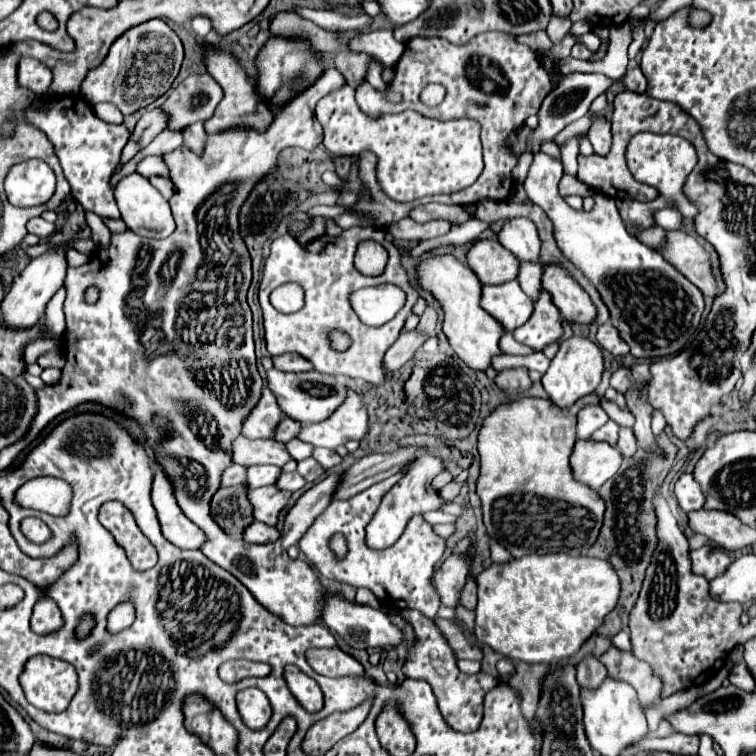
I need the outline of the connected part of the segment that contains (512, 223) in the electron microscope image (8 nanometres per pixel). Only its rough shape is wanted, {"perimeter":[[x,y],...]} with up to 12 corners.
{"perimeter":[[510,218],[498,240],[518,260],[540,260],[536,224]]}

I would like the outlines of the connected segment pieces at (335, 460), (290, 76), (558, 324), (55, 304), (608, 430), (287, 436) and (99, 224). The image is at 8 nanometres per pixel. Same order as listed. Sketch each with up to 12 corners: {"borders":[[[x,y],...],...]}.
{"borders":[[[316,448],[316,458],[326,470],[338,466],[342,458],[334,450]],[[272,38],[258,54],[258,94],[274,108],[324,70],[304,42]],[[550,294],[540,296],[530,320],[514,338],[544,350],[562,334],[562,314]],[[60,288],[46,306],[44,334],[56,338],[64,334],[64,298]],[[608,420],[600,430],[592,434],[592,440],[616,446],[618,426]],[[284,418],[276,428],[276,440],[288,442],[300,434],[302,424]],[[94,212],[86,214],[86,224],[92,232],[108,232],[106,224]]]}

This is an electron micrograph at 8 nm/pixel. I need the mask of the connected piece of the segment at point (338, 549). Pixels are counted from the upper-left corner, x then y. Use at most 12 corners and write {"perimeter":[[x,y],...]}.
{"perimeter":[[344,536],[330,539],[330,548],[337,558],[343,558],[348,548]]}

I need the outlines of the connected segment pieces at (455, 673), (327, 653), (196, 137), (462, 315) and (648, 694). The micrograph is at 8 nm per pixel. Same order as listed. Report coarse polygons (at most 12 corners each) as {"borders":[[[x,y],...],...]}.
{"borders":[[[404,610],[418,646],[404,674],[426,680],[452,730],[474,732],[486,672],[460,672],[448,640],[422,612]],[[338,647],[312,648],[308,664],[324,676],[365,676]],[[204,123],[183,131],[183,145],[202,154],[206,142]],[[454,256],[418,266],[440,300],[450,346],[484,372],[506,330],[480,306],[482,284]],[[614,646],[600,656],[612,680],[628,682],[642,706],[660,700],[648,662]]]}

